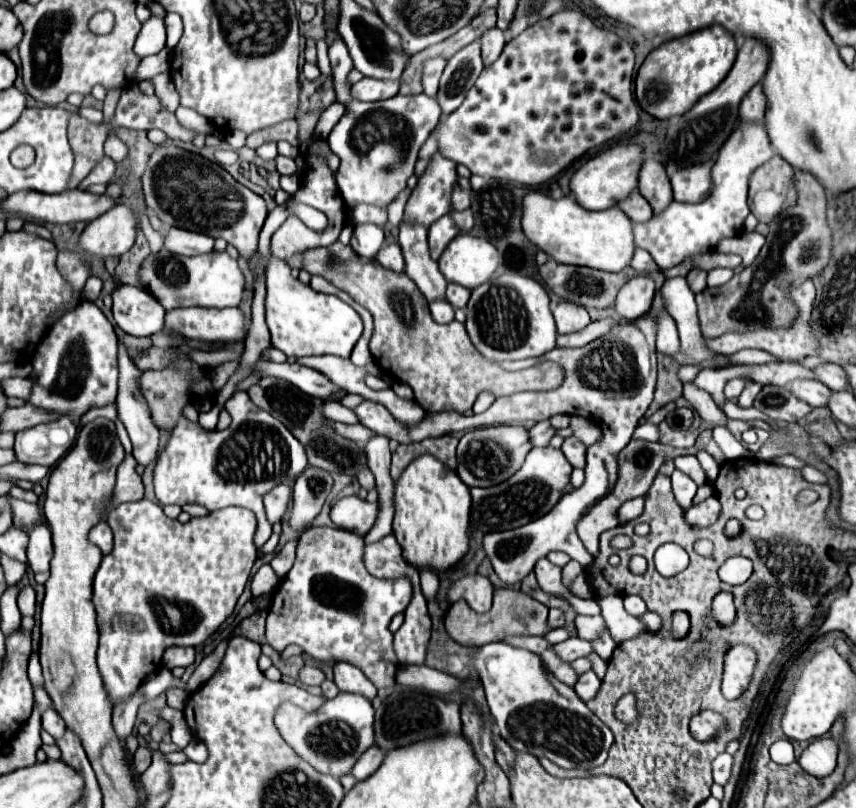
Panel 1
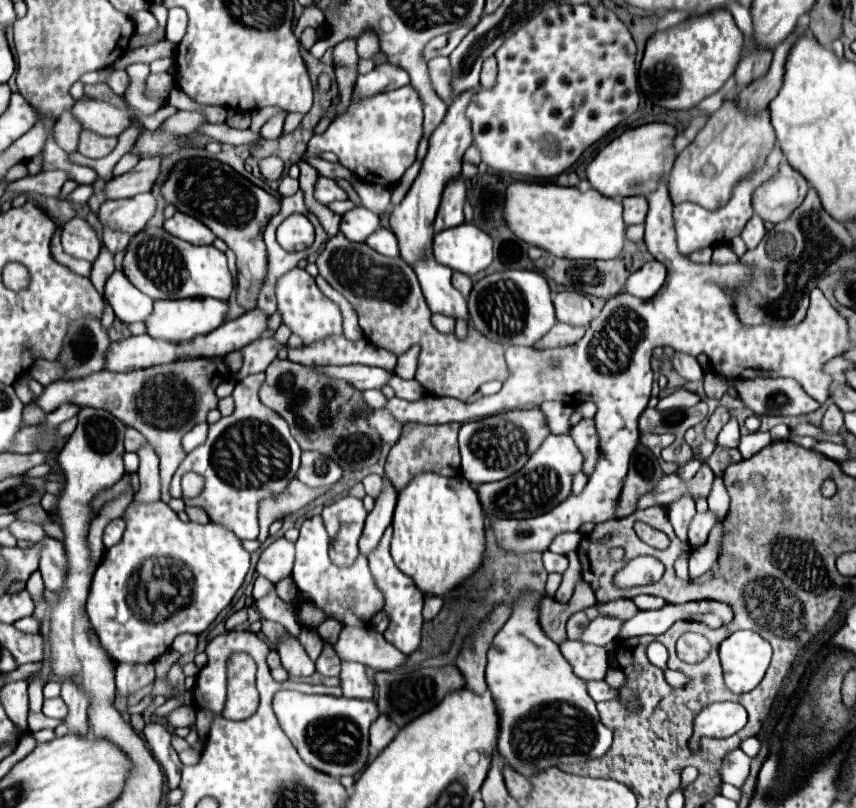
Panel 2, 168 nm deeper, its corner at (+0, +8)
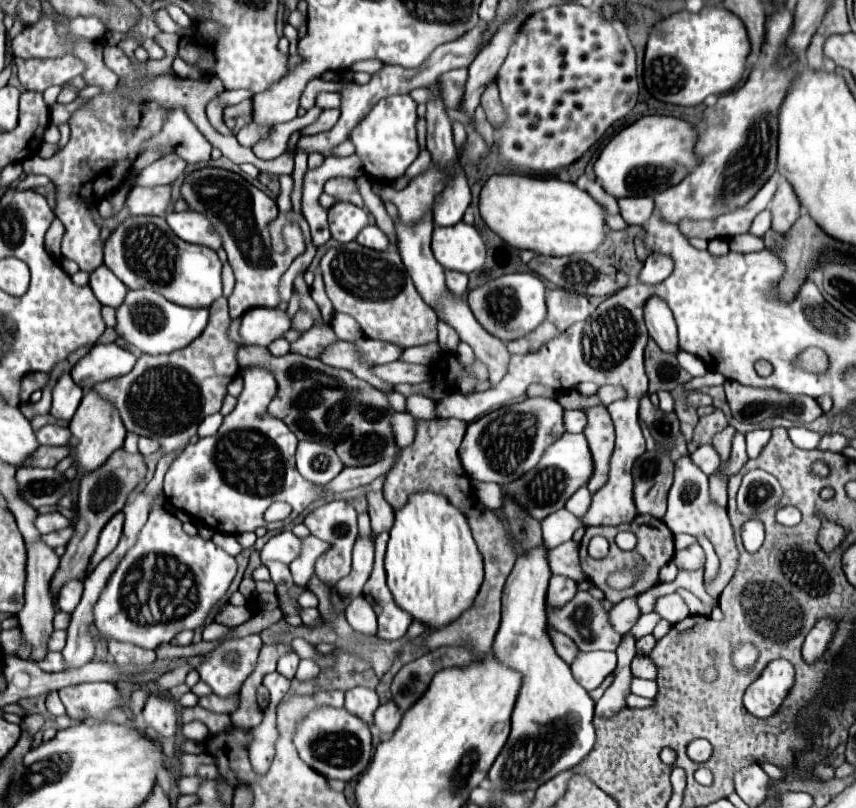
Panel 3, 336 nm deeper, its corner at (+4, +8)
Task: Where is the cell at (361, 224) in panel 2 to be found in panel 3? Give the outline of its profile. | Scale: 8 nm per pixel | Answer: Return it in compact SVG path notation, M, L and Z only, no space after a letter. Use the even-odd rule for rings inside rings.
M335 202L327 210L329 230L333 240L337 242L351 242L355 236L367 226L367 212L351 202Z

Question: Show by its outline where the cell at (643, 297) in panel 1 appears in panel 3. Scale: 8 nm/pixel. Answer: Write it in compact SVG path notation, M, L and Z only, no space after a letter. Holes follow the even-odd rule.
M653 252L645 260L645 266L643 266L641 274L639 274L639 280L647 282L647 284L659 284L667 276L671 276L671 272L673 272L671 256L665 256L661 252Z

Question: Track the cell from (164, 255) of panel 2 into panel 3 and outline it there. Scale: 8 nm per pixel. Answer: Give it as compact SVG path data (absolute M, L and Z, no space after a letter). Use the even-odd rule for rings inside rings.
M129 216L107 238L103 264L129 288L147 288L187 308L207 308L221 296L221 260L215 250L183 242L161 216Z

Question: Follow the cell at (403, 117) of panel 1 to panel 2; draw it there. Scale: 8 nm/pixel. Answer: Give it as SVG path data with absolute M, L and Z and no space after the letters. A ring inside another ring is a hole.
M407 84L399 90L375 94L371 98L351 98L351 104L339 114L323 134L315 134L309 142L317 150L337 154L339 164L359 176L363 182L381 186L397 184L403 172L415 162L415 152L423 136L423 100L417 90Z

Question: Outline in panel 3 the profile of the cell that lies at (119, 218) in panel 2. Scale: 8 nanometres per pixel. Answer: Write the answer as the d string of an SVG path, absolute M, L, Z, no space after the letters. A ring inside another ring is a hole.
M135 186L127 198L129 214L163 216L171 204L171 186Z

